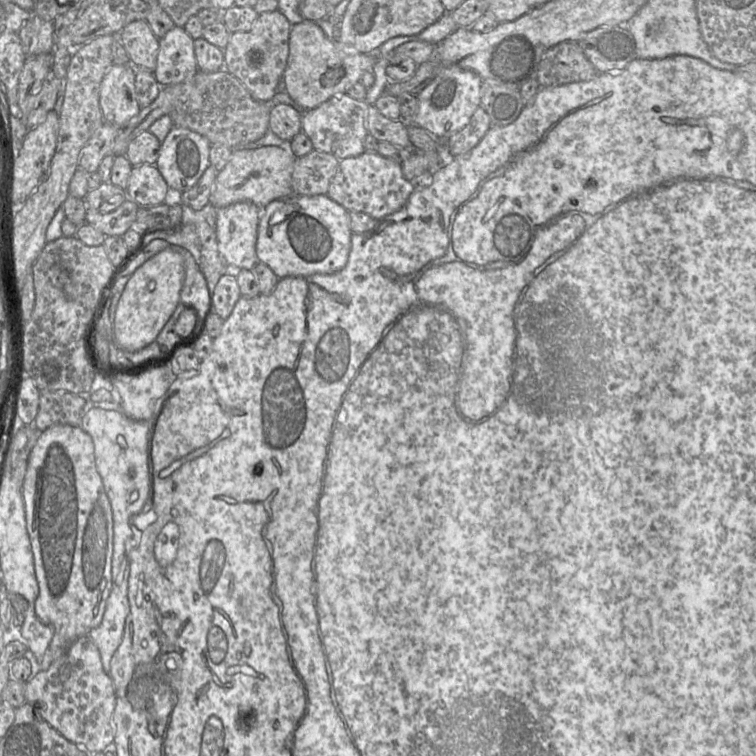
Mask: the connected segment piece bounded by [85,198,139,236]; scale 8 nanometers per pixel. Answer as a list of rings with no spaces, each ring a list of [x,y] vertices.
[[[127,198],[117,209],[107,214],[87,209],[85,223],[105,236],[122,236],[134,227],[138,207],[137,203]]]

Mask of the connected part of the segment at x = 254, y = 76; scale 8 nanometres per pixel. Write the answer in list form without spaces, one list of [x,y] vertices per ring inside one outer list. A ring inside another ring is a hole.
[[[278,10],[258,15],[248,32],[231,33],[223,49],[224,69],[235,76],[254,99],[267,102],[277,92],[277,86],[285,72],[289,55],[289,37],[292,24]]]

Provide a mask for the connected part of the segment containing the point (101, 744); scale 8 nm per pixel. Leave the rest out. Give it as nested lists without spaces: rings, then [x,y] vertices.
[[[88,635],[77,638],[48,669],[30,678],[25,683],[24,695],[50,726],[87,753],[105,752],[114,742],[115,688],[103,669],[98,648]]]

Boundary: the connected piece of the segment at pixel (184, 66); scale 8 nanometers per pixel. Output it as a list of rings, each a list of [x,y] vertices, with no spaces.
[[[174,26],[159,39],[154,77],[161,87],[186,81],[199,71],[194,40],[183,27]]]

